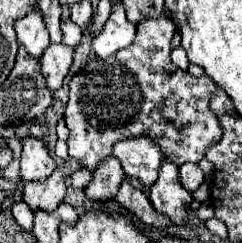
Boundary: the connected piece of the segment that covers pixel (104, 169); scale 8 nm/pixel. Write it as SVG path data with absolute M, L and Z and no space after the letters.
M110 155L106 161L100 163L98 171L92 173L92 181L86 187L86 195L96 201L112 199L122 183L122 179L124 179L124 171L120 167L120 161L114 155Z

